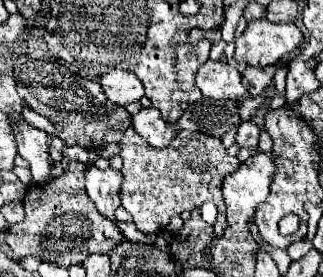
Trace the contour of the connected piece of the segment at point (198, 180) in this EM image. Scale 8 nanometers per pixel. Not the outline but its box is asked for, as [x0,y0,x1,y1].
[121,127,239,235]

